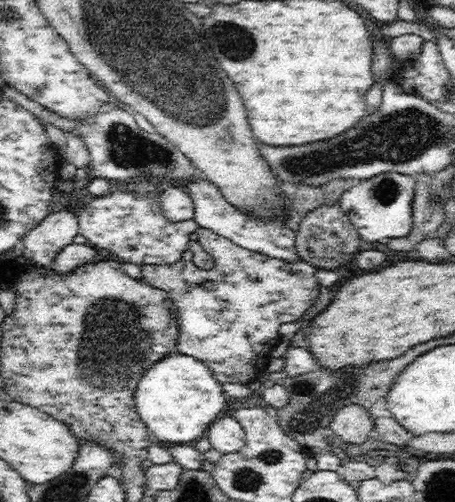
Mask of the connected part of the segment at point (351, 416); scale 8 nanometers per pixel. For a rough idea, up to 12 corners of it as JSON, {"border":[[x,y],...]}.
{"border":[[363,406],[338,410],[329,427],[343,442],[362,444],[375,428]]}

